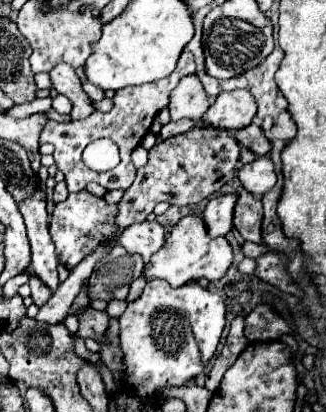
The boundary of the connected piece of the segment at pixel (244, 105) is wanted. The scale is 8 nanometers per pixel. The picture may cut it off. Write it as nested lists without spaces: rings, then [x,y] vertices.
[[[247,89],[223,91],[209,111],[203,115],[203,123],[215,129],[229,129],[237,131],[251,125],[257,113],[257,103]]]

